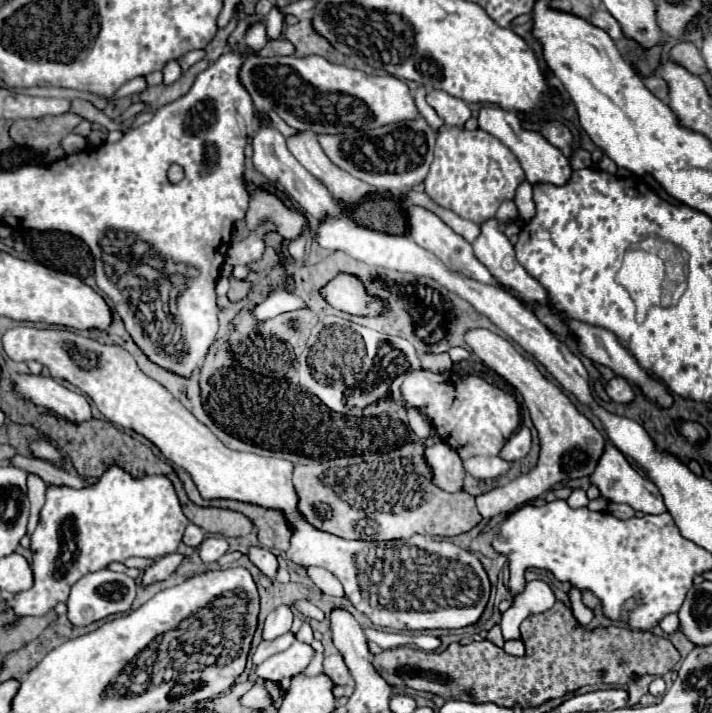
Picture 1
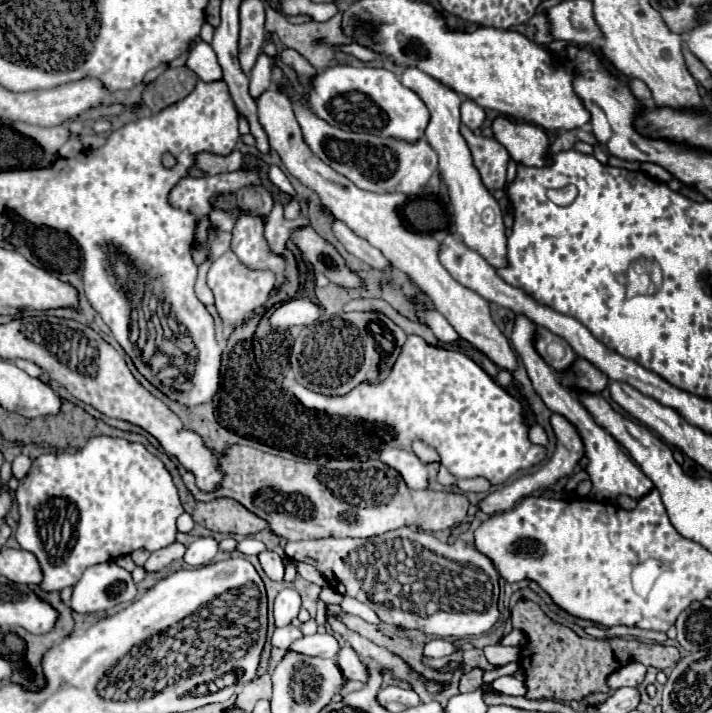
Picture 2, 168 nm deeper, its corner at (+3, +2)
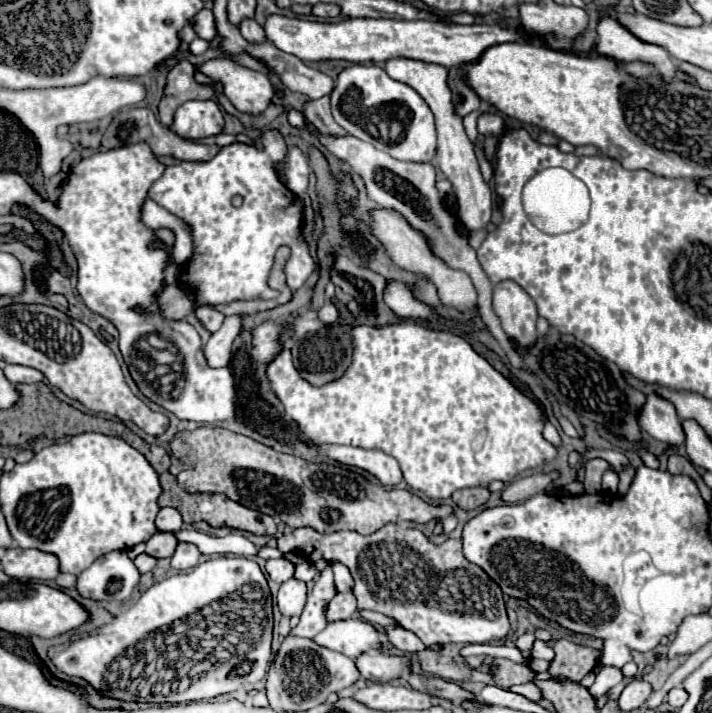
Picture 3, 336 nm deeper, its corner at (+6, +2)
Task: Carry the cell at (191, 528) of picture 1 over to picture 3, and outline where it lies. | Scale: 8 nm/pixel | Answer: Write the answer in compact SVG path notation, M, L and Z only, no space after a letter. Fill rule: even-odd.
M171 509L171 511L167 511L167 515L161 515L161 521L157 519L157 523L155 524L161 531L175 533L183 527L183 519L181 519L181 515L179 515L177 509ZM163 517L167 517L167 519L163 519Z

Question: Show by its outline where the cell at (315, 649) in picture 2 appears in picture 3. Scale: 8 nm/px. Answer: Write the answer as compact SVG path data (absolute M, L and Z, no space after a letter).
M345 619L329 623L321 633L313 637L313 641L351 659L357 659L369 649L381 649L381 633L375 631L375 627L363 619Z

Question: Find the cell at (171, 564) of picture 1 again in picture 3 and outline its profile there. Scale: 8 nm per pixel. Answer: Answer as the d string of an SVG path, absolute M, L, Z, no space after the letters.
M157 531L149 537L147 541L147 553L157 557L157 559L165 559L165 557L171 557L175 547L177 547L177 539L173 533L167 533L167 531Z

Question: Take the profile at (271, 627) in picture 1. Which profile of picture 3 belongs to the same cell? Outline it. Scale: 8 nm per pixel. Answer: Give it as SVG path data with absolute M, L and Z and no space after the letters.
M289 579L279 589L277 605L285 617L293 617L293 615L301 615L305 607L305 599L307 599L305 583L297 579Z

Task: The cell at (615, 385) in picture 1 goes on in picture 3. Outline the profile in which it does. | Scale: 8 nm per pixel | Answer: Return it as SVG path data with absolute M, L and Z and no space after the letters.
M657 393L647 395L647 403L639 415L639 423L641 429L647 431L657 441L681 445L685 439L685 435L681 435L681 423L673 403Z

